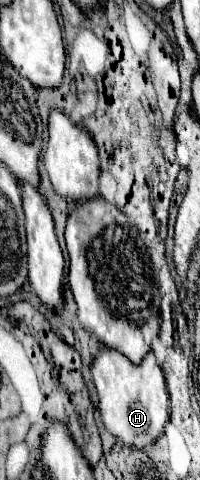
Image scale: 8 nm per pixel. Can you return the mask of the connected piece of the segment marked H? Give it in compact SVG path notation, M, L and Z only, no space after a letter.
M102 345L90 365L90 373L100 399L98 409L102 423L114 437L126 445L142 449L164 431L168 419L168 389L152 351L140 365L134 365L126 355L120 355L120 351L112 351Z

